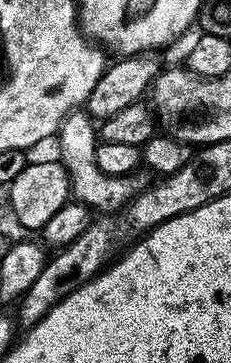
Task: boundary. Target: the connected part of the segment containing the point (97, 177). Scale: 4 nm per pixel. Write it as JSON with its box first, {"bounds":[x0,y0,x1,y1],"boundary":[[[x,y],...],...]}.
{"bounds":[55,108,139,212],"boundary":[[[78,108],[73,110],[61,122],[61,127],[58,128],[55,135],[55,143],[57,142],[57,150],[59,161],[69,173],[69,188],[72,197],[78,202],[85,203],[93,212],[117,212],[122,209],[132,199],[133,195],[138,193],[139,185],[137,186],[136,177],[126,176],[124,178],[116,178],[107,172],[103,172],[99,168],[99,164],[95,160],[95,152],[99,145],[99,134],[95,129],[94,119],[86,113],[84,109]]]}

